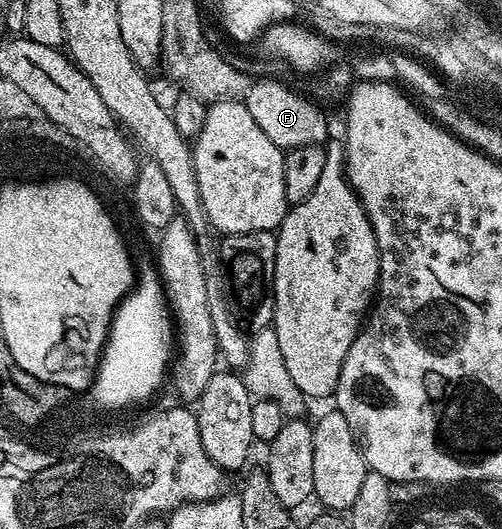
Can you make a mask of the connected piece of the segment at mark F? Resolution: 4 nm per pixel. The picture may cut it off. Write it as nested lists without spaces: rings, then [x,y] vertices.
[[[255,80],[244,94],[244,103],[248,111],[252,111],[252,119],[256,119],[260,131],[264,131],[264,135],[268,135],[268,139],[272,139],[272,143],[276,143],[276,147],[283,151],[305,145],[322,145],[327,140],[323,106],[317,100],[289,89],[282,81],[268,80]]]

